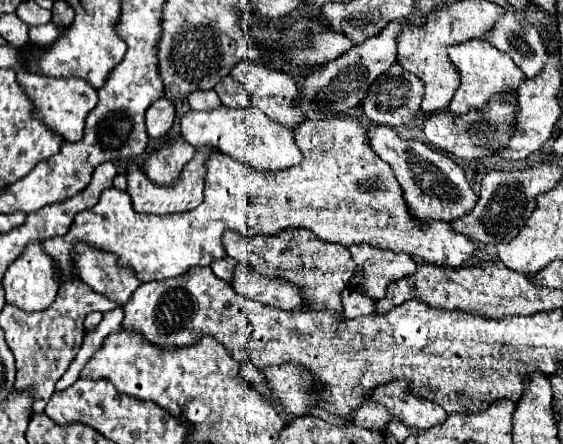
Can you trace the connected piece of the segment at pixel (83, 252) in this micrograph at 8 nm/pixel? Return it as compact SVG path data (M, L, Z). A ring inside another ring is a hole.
M74 244L72 260L76 260L76 276L94 291L124 305L140 285L136 272L124 268L110 252L100 252L90 244ZM130 288L130 290L128 289Z

